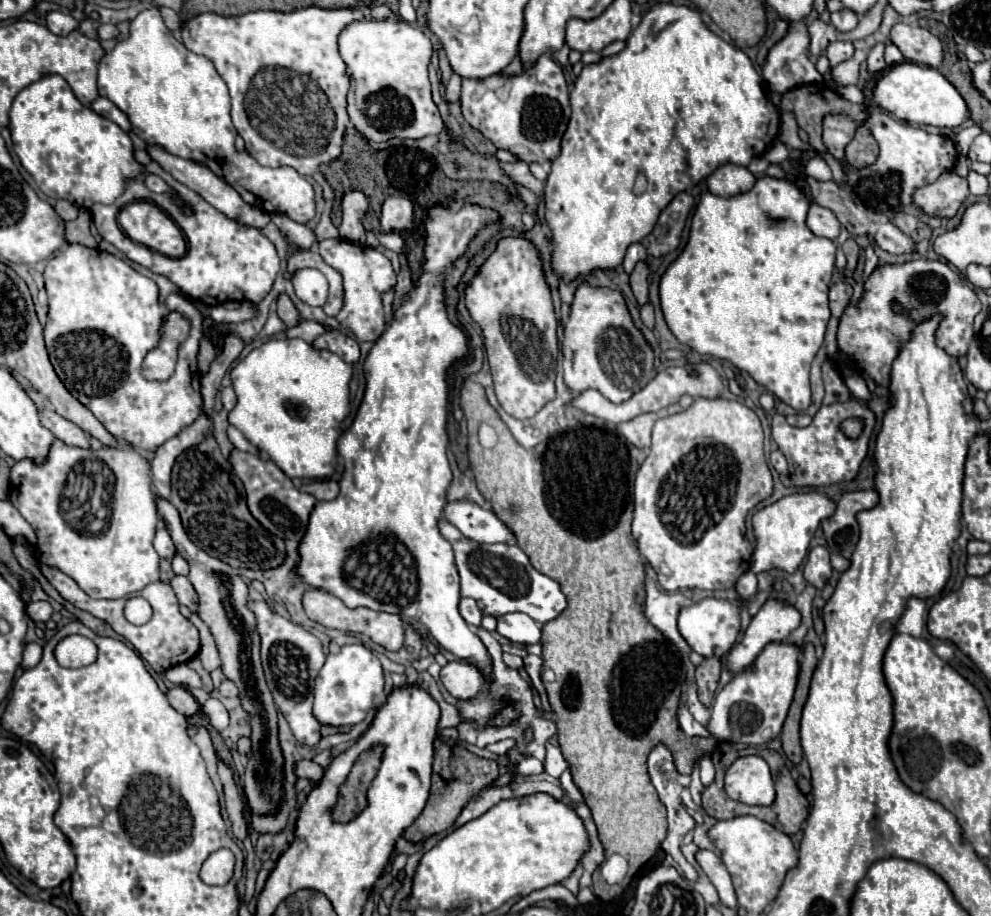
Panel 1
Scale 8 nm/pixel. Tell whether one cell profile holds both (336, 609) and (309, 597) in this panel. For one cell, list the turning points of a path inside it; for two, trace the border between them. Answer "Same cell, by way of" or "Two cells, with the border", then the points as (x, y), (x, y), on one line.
Same cell, by way of (322, 607)

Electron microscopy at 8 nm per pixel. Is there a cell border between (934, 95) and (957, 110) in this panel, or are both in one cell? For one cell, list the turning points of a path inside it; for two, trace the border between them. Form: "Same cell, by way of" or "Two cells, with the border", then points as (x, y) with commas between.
Same cell, by way of (948, 96)

